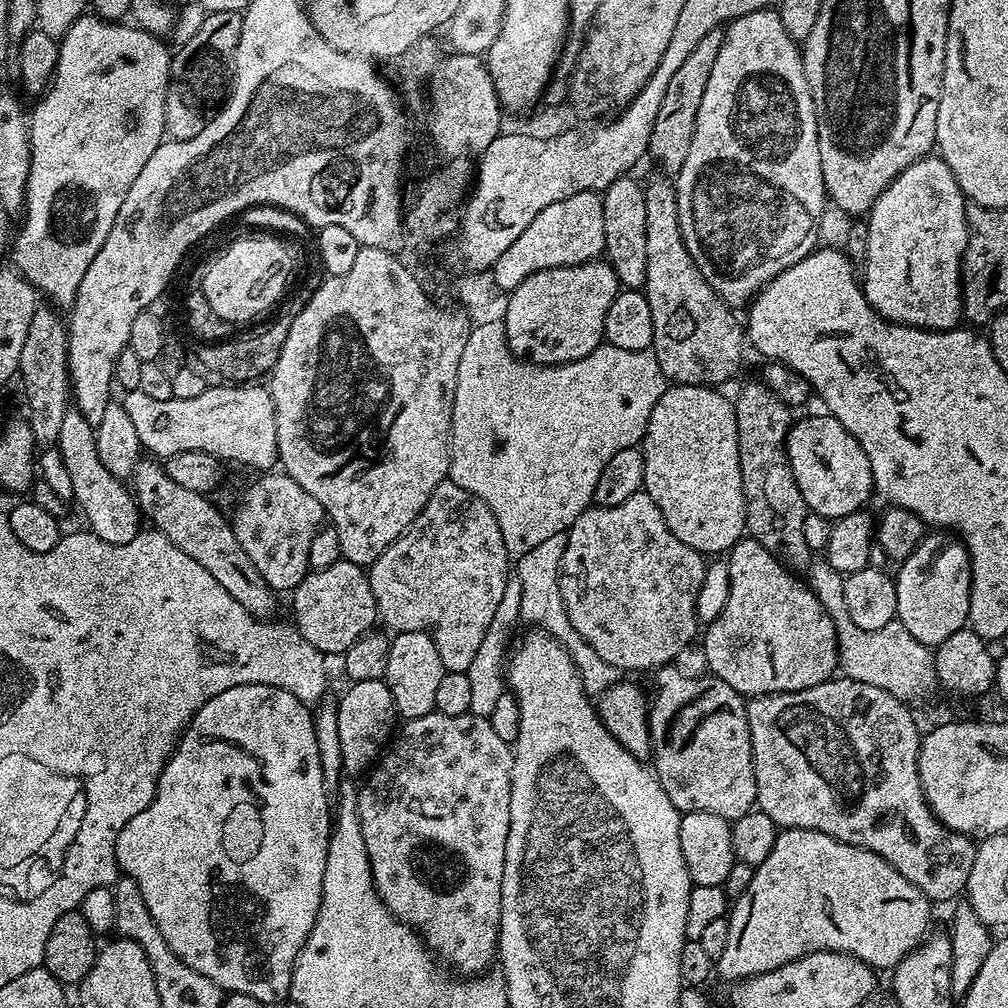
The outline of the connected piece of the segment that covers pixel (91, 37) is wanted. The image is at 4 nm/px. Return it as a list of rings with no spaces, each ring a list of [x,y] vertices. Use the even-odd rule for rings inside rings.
[[[85,14],[70,26],[70,30],[65,36],[59,39],[59,50],[57,68],[53,72],[52,83],[45,89],[43,95],[35,102],[36,109],[30,112],[30,178],[26,186],[26,202],[22,219],[24,225],[20,229],[15,229],[14,239],[10,244],[11,263],[17,270],[36,287],[37,293],[49,296],[51,303],[57,309],[68,310],[76,301],[76,291],[78,286],[82,286],[82,277],[86,270],[90,270],[90,262],[94,262],[94,254],[102,250],[102,242],[106,242],[106,234],[114,226],[114,218],[118,218],[118,210],[122,210],[122,202],[126,198],[126,190],[134,186],[134,178],[138,178],[142,166],[150,159],[150,154],[158,150],[158,146],[164,143],[164,115],[166,114],[166,90],[170,83],[170,48],[164,45],[165,41],[161,37],[145,32],[139,26],[133,26],[128,22],[109,22],[101,20],[95,14]]]

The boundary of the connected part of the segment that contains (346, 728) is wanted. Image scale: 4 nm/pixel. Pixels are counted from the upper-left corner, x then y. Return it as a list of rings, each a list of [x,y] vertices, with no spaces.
[[[383,680],[355,682],[351,687],[352,689],[338,700],[338,734],[342,742],[344,772],[356,774],[352,772],[360,772],[364,767],[367,769],[377,763],[397,727],[398,717],[394,698]]]

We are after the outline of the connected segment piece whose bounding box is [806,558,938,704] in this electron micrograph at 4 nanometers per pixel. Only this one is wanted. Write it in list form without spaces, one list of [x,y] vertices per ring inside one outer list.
[[[813,559],[806,576],[818,602],[822,602],[826,614],[830,614],[834,622],[836,646],[840,649],[839,671],[847,679],[878,686],[878,690],[886,690],[902,701],[917,700],[920,704],[926,703],[932,696],[932,687],[936,688],[938,684],[933,649],[918,642],[918,638],[914,638],[898,619],[882,626],[882,630],[862,630],[859,626],[854,626],[850,610],[846,610],[845,573],[834,570],[834,566],[830,566],[827,560]]]

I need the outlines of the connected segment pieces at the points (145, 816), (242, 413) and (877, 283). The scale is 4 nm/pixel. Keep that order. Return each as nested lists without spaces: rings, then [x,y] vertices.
[[[239,684],[230,690],[222,690],[222,694],[210,698],[210,702],[196,711],[183,736],[176,741],[172,757],[164,764],[150,806],[146,806],[142,814],[134,814],[134,818],[122,826],[116,839],[116,863],[123,875],[138,882],[138,890],[142,890],[142,898],[146,898],[146,906],[154,917],[154,926],[162,930],[166,946],[170,946],[170,950],[174,950],[174,954],[190,966],[190,970],[206,974],[206,978],[225,993],[246,994],[250,998],[258,998],[258,1002],[266,1006],[280,1004],[289,999],[294,962],[310,930],[314,930],[314,922],[322,906],[322,874],[326,874],[326,850],[328,839],[332,837],[330,816],[324,813],[327,808],[329,811],[330,797],[324,793],[318,742],[314,738],[314,716],[309,705],[281,688]]]
[[[251,382],[233,384],[227,386],[209,386],[198,394],[198,398],[189,400],[170,399],[166,402],[158,402],[154,398],[146,398],[139,394],[127,397],[126,407],[130,418],[134,422],[134,430],[146,434],[146,448],[153,457],[167,458],[174,454],[182,454],[186,450],[202,450],[206,454],[219,456],[225,462],[234,460],[238,464],[245,464],[248,468],[260,468],[256,470],[268,470],[278,460],[278,426],[274,418],[274,402],[272,393],[263,383]]]
[[[929,154],[923,160],[916,160],[906,170],[882,190],[882,194],[874,202],[874,206],[866,213],[866,223],[868,225],[868,255],[862,261],[862,287],[864,297],[870,302],[870,306],[883,316],[885,320],[893,320],[896,324],[905,324],[911,328],[929,328],[932,332],[944,332],[947,328],[955,328],[962,320],[962,297],[960,295],[960,264],[964,261],[964,251],[968,241],[968,219],[964,213],[966,207],[966,197],[964,191],[958,186],[950,166],[941,160],[939,155]]]

